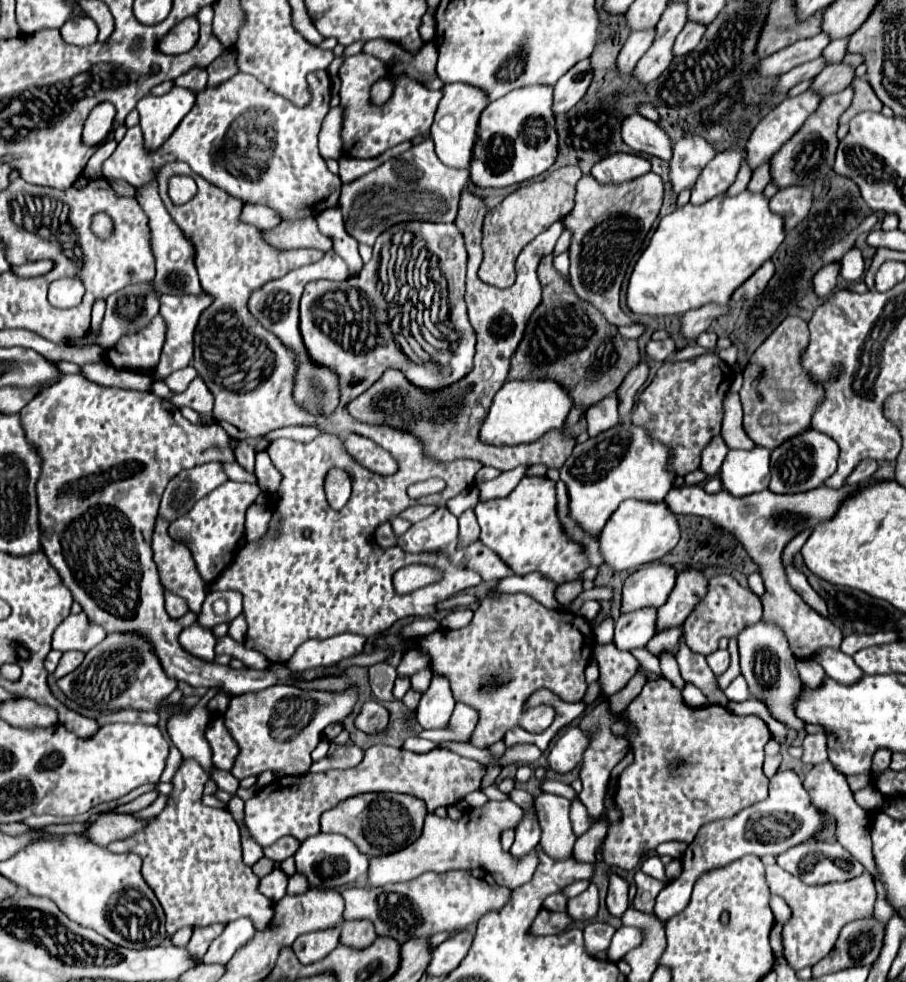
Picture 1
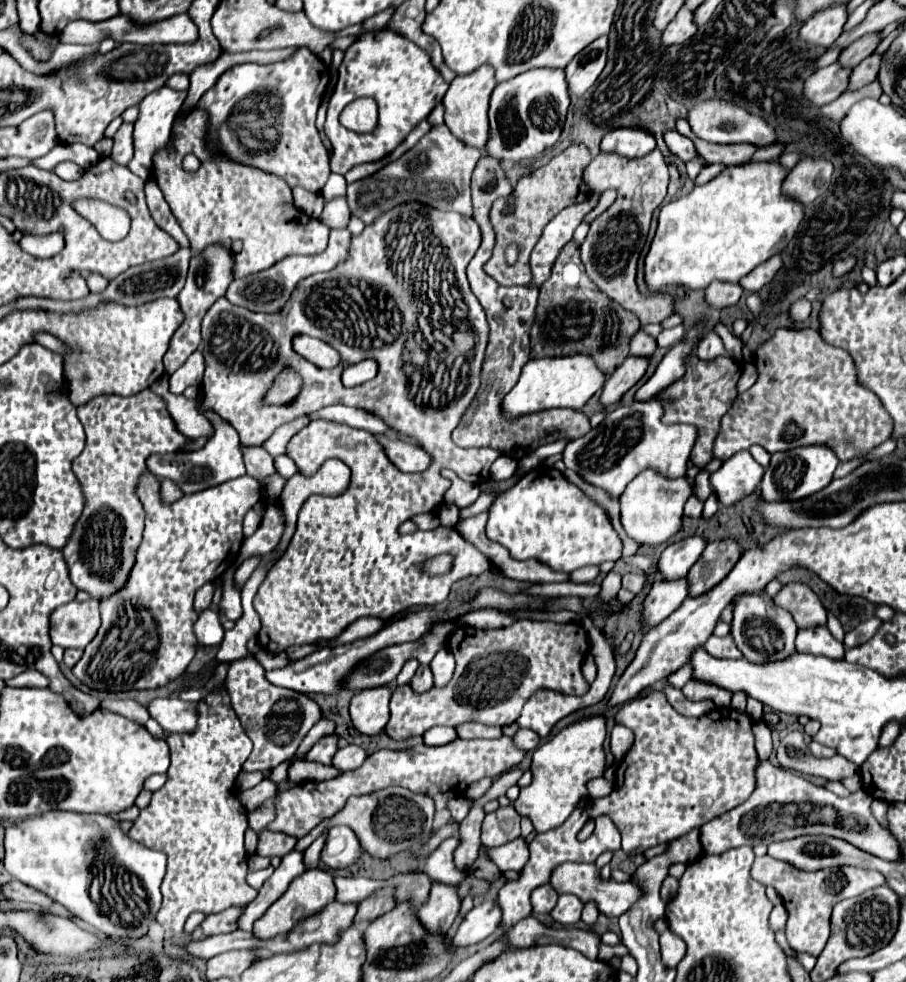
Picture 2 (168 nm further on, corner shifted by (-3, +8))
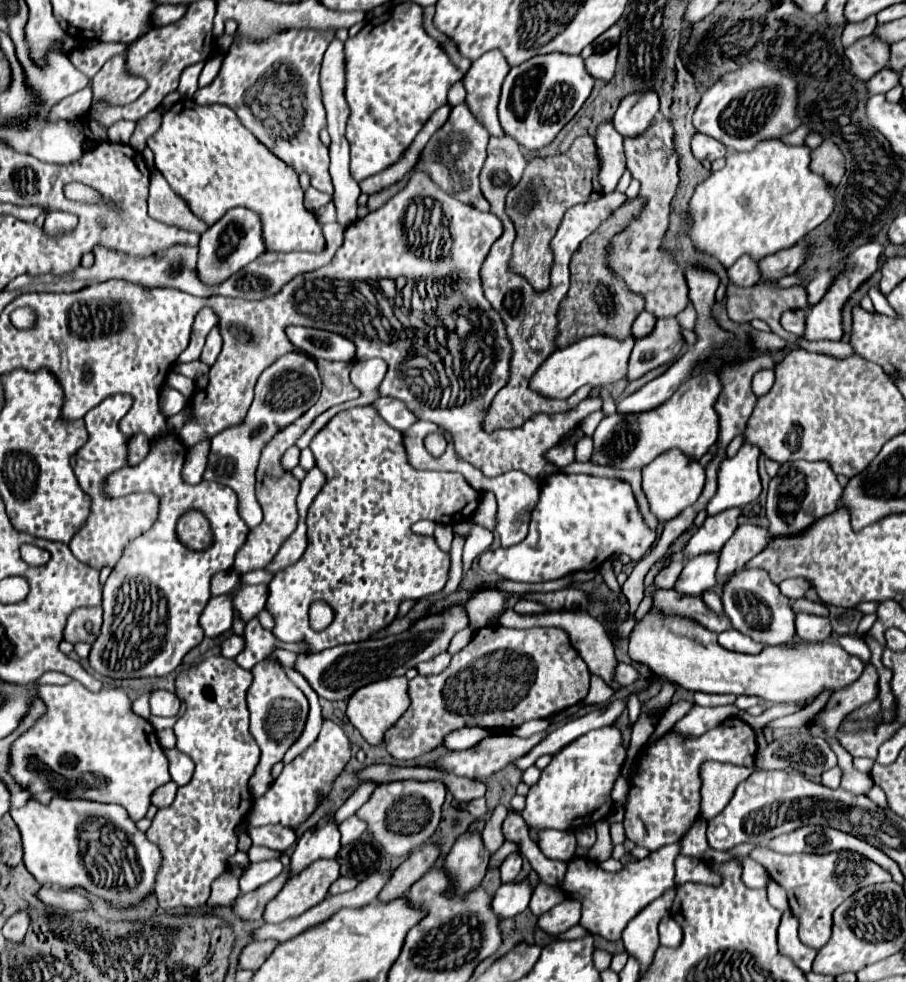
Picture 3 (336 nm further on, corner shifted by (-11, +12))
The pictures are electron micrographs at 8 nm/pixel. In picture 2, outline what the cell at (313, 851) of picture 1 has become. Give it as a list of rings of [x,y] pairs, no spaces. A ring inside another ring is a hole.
[[[332,827],[328,831],[320,861],[330,869],[344,869],[360,861],[362,847],[350,827]]]

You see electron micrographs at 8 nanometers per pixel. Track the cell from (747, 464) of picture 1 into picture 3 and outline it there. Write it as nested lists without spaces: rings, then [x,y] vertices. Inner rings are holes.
[[[744,443],[734,457],[726,457],[718,467],[718,491],[706,505],[708,515],[724,509],[744,507],[758,499],[762,487],[758,477],[760,449]]]

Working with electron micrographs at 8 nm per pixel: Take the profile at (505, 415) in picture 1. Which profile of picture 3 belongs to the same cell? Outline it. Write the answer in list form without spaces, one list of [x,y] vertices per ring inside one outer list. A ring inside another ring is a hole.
[[[590,335],[584,337],[568,347],[562,347],[558,351],[554,351],[538,369],[538,375],[532,377],[530,387],[536,393],[542,393],[544,397],[552,397],[552,399],[566,399],[570,397],[576,389],[580,389],[582,385],[590,383],[594,387],[602,387],[606,383],[614,383],[626,377],[628,373],[628,359],[630,359],[630,351],[634,347],[634,335],[626,337],[626,339],[616,339],[610,335]]]

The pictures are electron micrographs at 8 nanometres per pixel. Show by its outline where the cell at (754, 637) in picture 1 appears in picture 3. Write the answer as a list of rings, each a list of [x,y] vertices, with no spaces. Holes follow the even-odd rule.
[[[742,569],[730,575],[722,585],[722,607],[734,629],[752,637],[754,641],[762,641],[766,645],[782,645],[796,635],[796,613],[790,609],[788,599],[780,593],[778,585],[772,583],[768,573],[762,569]]]

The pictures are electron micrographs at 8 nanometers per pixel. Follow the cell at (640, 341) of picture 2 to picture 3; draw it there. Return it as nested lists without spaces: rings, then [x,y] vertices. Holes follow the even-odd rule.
[[[642,311],[642,313],[636,317],[634,325],[632,325],[632,335],[634,335],[634,337],[646,337],[646,333],[650,333],[650,329],[654,327],[654,321],[656,321],[656,317],[654,317],[652,313]]]

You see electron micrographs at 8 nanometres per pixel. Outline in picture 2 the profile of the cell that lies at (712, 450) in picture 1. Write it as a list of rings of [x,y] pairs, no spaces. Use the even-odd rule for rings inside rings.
[[[780,327],[768,341],[764,341],[756,349],[754,365],[758,369],[756,383],[746,393],[740,393],[736,397],[734,405],[720,421],[720,431],[712,447],[714,459],[726,461],[734,453],[748,449],[754,443],[762,445],[768,453],[794,449],[798,445],[826,443],[834,447],[840,461],[848,461],[856,455],[868,453],[872,447],[884,443],[890,437],[890,415],[882,409],[882,405],[878,405],[878,397],[874,397],[874,393],[866,393],[866,389],[862,389],[854,381],[854,363],[850,361],[850,355],[844,349],[826,345],[818,331],[810,327]],[[846,437],[850,437],[850,441],[854,441],[858,449],[846,449],[846,445],[842,445]]]

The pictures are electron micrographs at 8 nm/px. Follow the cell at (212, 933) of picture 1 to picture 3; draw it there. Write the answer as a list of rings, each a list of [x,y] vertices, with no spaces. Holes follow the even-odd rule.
[[[284,869],[274,881],[258,887],[256,891],[250,891],[246,895],[240,895],[234,901],[236,915],[242,917],[242,919],[262,919],[264,907],[268,905],[270,899],[274,899],[274,895],[284,887],[286,881],[288,881],[288,869]]]

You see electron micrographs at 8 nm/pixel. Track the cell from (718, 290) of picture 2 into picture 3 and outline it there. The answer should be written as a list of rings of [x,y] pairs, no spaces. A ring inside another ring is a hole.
[[[740,257],[730,269],[728,269],[728,277],[734,285],[740,287],[752,287],[760,281],[760,269],[758,269],[758,261],[754,261],[752,257]]]

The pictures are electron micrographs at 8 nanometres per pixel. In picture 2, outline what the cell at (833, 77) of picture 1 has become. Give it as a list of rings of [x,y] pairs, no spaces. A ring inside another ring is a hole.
[[[880,33],[864,35],[862,39],[854,41],[850,47],[846,47],[846,49],[840,53],[838,63],[840,63],[844,69],[854,69],[860,61],[864,61],[864,59],[876,49],[878,43],[880,43]]]

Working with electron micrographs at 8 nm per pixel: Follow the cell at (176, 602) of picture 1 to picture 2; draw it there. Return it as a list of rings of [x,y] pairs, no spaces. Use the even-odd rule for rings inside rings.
[[[146,473],[146,477],[142,477],[142,485],[138,487],[138,497],[146,509],[146,529],[142,547],[138,549],[138,565],[134,565],[130,585],[126,585],[118,597],[108,597],[100,603],[102,627],[94,641],[90,641],[90,645],[84,649],[82,659],[76,663],[76,679],[94,691],[122,693],[132,689],[158,689],[186,671],[198,645],[192,633],[192,625],[198,619],[192,607],[194,593],[204,583],[222,577],[236,563],[244,541],[244,515],[252,509],[254,503],[260,501],[258,481],[250,475],[242,475],[234,481],[226,481],[200,493],[184,495],[172,505],[164,505],[158,495],[158,479],[152,473]]]

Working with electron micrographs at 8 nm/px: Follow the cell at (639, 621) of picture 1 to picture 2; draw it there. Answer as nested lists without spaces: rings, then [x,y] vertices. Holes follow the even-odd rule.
[[[686,579],[678,581],[654,581],[652,589],[642,601],[642,613],[640,613],[640,625],[642,629],[652,629],[658,625],[658,621],[664,621],[674,609],[678,609],[678,603],[682,603],[688,597],[688,585]]]

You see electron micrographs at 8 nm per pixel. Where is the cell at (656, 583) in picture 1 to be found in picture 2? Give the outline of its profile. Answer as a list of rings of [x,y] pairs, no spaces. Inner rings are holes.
[[[686,537],[682,541],[668,545],[658,559],[660,579],[676,581],[680,577],[686,577],[690,565],[694,565],[694,559],[700,557],[704,547],[706,547],[706,541],[702,537]]]

